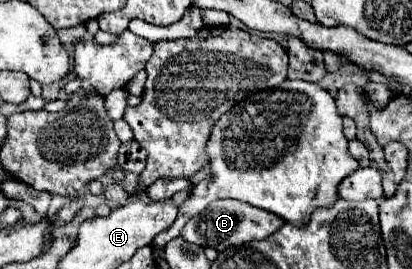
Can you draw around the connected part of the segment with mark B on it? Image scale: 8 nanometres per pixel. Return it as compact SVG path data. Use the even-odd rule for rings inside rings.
M217 199L217 201L211 201L201 213L197 213L189 221L189 225L185 225L185 229L181 231L181 237L201 247L213 247L217 251L225 251L231 245L243 245L253 239L265 239L271 233L275 233L281 225L283 225L283 219L271 211L253 207L243 201L235 201L235 199Z

